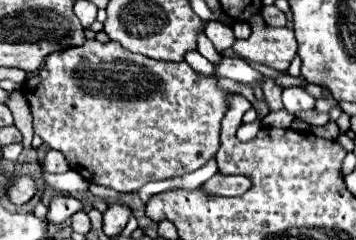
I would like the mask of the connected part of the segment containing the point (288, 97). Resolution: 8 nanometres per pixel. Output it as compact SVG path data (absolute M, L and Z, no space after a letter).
M292 86L292 88L286 88L282 92L282 100L284 100L284 108L294 114L298 110L312 110L314 104L316 104L316 98L310 96L304 86Z

